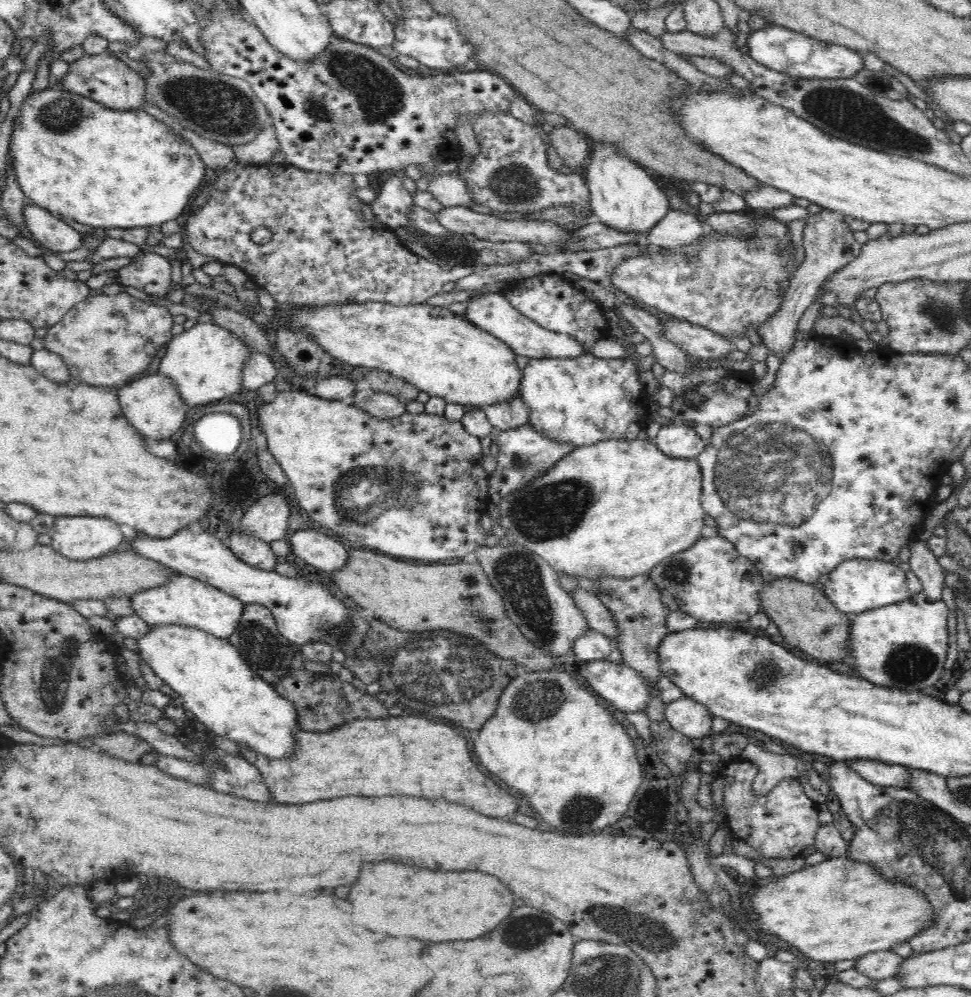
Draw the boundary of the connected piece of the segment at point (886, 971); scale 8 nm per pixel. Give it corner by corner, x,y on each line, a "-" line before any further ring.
891,950
870,951
856,959
854,969
874,980
884,980
898,974
904,960
906,959

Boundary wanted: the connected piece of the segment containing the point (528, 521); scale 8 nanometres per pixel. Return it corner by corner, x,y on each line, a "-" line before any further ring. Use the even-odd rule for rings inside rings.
634,438
634,440
606,440
598,442
590,446
580,446
572,449
566,456
563,456
555,465
552,465
544,474
539,477
532,479
532,482
528,482
528,486
522,486
522,490
514,490
510,496
504,496
502,500
499,501
497,505
500,512
499,520
496,522
496,526
500,528
498,531
504,538
506,538
511,543
516,543
521,547
534,552
538,556
541,556
551,568
553,568
559,575
568,574
570,576
578,576
578,578
587,578
588,580
593,580
595,583
600,580
600,578
632,578
632,576
638,576
638,574
649,574
649,572
659,563
665,561
668,557
673,557
674,554
678,554
687,548
690,548
698,538
706,535
708,530
706,525
704,525
704,515
705,510
702,508
702,471
698,461
695,458
672,458
671,456
666,456
654,443
654,441
649,441
648,439
642,441
640,439

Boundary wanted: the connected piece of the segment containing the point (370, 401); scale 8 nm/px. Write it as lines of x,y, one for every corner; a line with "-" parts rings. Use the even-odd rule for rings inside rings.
365,390
353,394
353,406
368,413
368,415
387,420
406,414
406,403
400,402
395,396
388,393

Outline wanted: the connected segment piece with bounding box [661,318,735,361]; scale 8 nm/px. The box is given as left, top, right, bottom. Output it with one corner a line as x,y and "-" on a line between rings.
661,319
663,337
676,346
681,347
684,353
693,358
702,360
722,360
735,349
733,341
704,328
686,321

